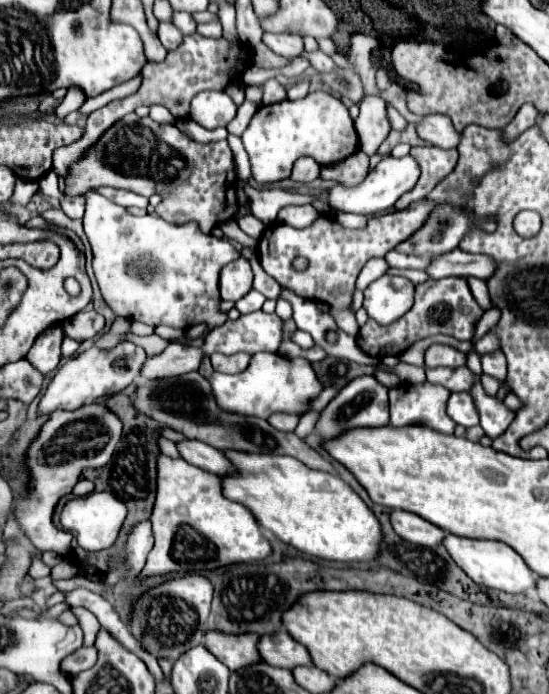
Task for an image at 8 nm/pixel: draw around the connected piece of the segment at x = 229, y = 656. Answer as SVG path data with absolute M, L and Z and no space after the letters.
M206 631L204 635L204 645L230 669L238 671L246 665L256 665L262 663L264 659L260 657L258 651L258 635L256 633L246 633L246 635L224 635L218 631Z

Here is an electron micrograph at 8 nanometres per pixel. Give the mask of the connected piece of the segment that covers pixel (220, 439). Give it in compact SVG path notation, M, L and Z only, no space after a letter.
M198 371L170 377L170 379L158 379L158 381L142 381L138 385L136 397L132 399L136 409L160 425L168 425L180 433L184 433L188 439L204 441L220 451L244 451L244 453L274 453L274 455L290 455L302 461L306 467L316 471L328 471L336 473L334 465L326 461L318 451L314 451L306 441L302 441L296 433L282 433L274 429L268 421L258 417L242 417L224 413L212 399L210 383L206 377L202 377Z

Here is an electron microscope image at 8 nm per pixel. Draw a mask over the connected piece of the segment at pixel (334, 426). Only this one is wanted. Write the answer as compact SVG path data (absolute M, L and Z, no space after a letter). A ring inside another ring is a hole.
M362 375L350 381L320 413L316 433L326 441L340 437L348 429L358 427L386 427L388 425L388 387L380 385L372 375Z

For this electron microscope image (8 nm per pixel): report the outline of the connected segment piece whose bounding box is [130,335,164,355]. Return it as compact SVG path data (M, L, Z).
M150 335L150 337L130 337L132 341L136 341L138 345L142 345L144 349L146 349L146 353L148 355L154 355L154 353L160 353L162 351L162 337L158 337L158 335Z

